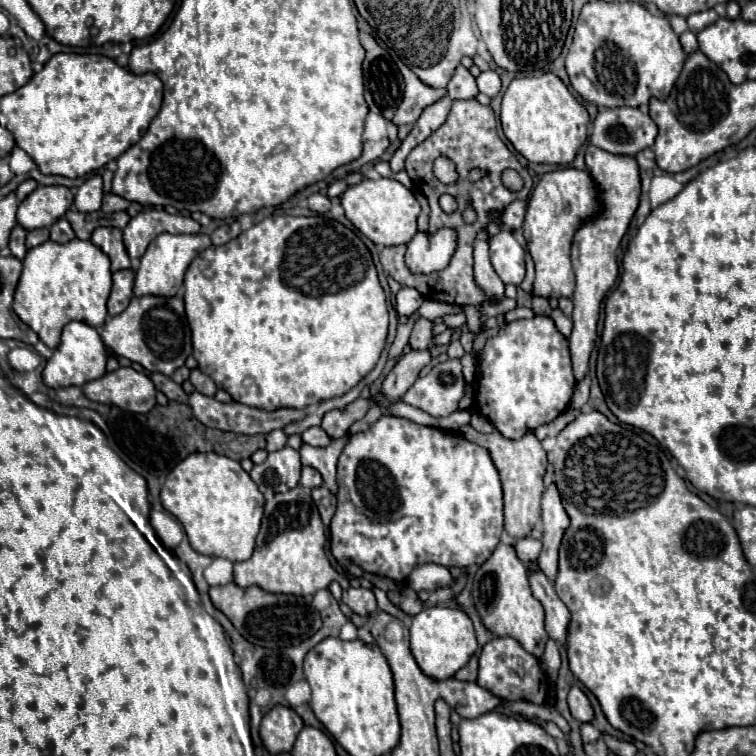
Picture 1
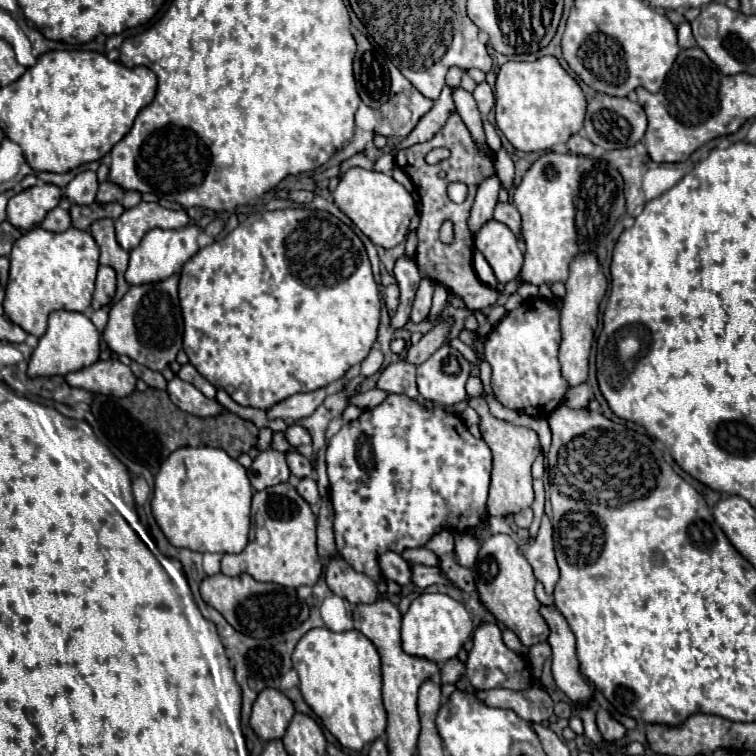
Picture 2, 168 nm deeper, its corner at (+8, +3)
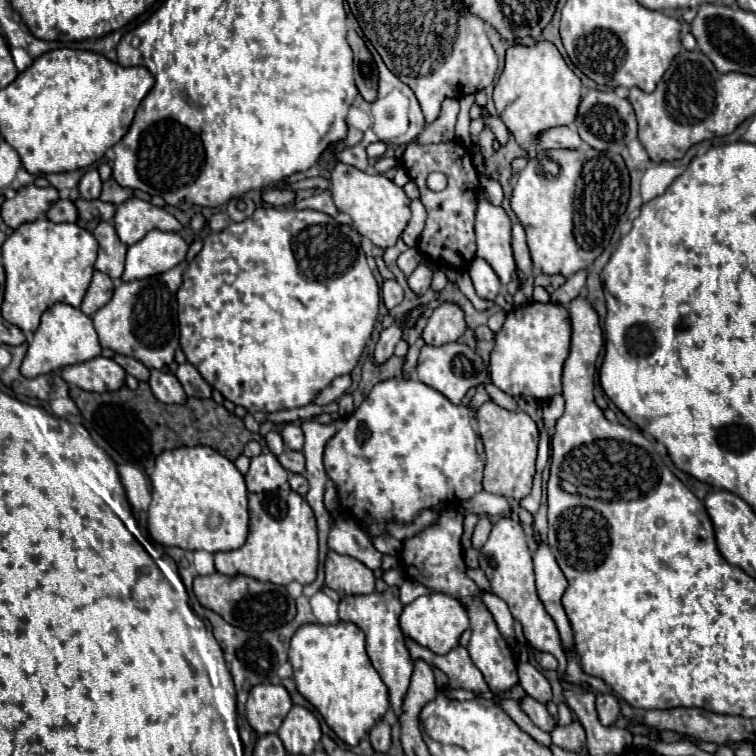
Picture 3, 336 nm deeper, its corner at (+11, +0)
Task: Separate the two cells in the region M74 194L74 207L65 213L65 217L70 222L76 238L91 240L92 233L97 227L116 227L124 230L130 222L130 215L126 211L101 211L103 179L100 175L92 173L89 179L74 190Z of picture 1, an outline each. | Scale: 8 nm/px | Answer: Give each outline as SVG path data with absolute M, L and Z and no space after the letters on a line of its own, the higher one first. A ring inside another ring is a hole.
M92 173L80 187L74 190L74 208L82 213L93 213L101 210L103 198L103 179Z
M74 207L65 213L65 217L70 222L76 238L82 240L91 240L92 233L97 227L116 227L124 230L131 219L126 211L104 213L104 211L98 210L93 213L82 213Z

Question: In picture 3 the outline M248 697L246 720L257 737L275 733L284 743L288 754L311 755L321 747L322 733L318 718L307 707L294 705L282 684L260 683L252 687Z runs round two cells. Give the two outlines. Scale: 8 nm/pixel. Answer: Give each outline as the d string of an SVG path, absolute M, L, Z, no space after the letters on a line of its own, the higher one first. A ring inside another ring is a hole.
M260 683L249 691L246 720L257 737L277 733L293 702L282 684Z
M293 705L276 733L288 754L311 755L321 747L321 727L310 709Z

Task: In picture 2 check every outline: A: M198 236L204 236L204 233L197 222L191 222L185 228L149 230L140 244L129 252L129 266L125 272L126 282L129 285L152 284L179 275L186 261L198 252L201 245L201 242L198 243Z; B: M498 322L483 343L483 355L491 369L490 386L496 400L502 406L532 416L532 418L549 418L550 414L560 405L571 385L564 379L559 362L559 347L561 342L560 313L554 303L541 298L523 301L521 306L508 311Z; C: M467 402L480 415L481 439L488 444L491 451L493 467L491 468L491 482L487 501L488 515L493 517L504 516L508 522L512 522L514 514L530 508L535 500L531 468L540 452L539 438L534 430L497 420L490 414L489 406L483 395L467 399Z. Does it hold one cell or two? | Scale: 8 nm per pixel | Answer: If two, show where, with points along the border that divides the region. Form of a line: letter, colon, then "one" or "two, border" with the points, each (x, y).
A: one
B: one
C: one

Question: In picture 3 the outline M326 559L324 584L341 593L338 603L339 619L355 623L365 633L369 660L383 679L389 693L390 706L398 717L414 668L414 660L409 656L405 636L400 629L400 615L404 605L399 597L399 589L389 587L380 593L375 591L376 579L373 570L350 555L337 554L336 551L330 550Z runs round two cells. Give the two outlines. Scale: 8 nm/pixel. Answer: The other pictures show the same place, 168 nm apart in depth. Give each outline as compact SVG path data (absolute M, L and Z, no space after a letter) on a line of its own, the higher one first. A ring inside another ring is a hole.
M330 550L325 561L325 585L349 595L367 595L375 591L375 575L361 560Z
M389 587L386 591L369 593L367 595L349 595L342 593L338 603L338 615L341 621L355 623L366 637L366 650L373 667L389 693L390 706L398 717L401 713L403 699L409 688L413 674L414 660L409 656L405 644L405 636L400 629L400 615L404 605L400 600L397 587Z

